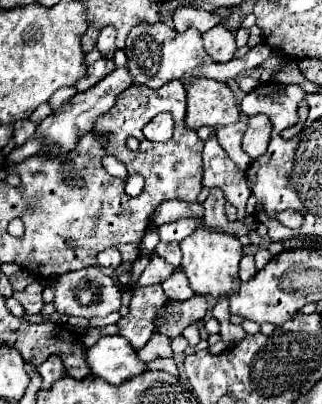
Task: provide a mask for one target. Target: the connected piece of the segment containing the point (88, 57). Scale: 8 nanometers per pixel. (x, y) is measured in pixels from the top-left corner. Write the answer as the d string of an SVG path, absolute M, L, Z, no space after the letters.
M91 50L89 54L85 54L85 64L87 64L87 74L75 84L77 92L89 90L91 86L95 86L103 76L107 76L115 68L113 60L103 58L103 54L97 50Z

